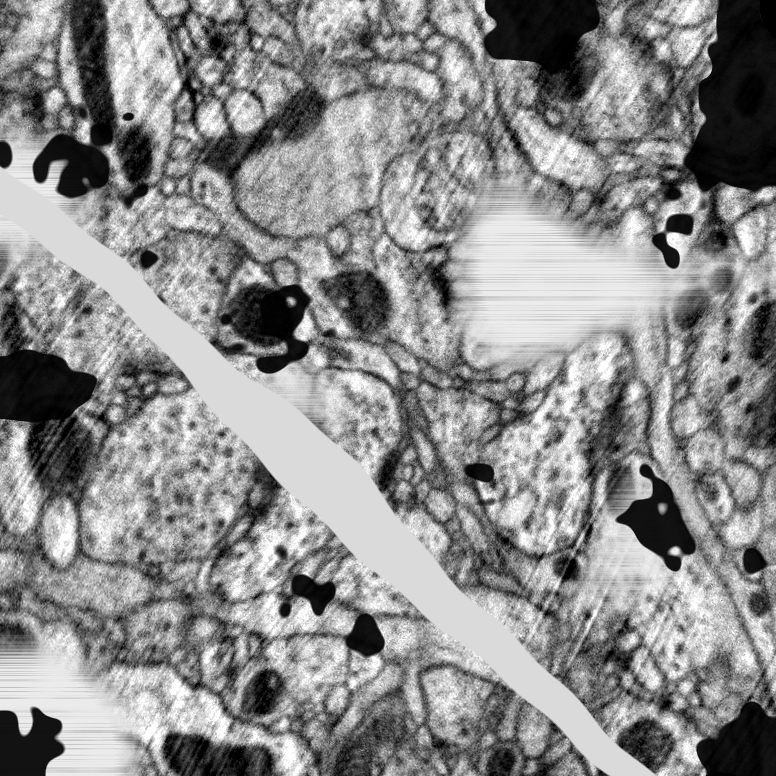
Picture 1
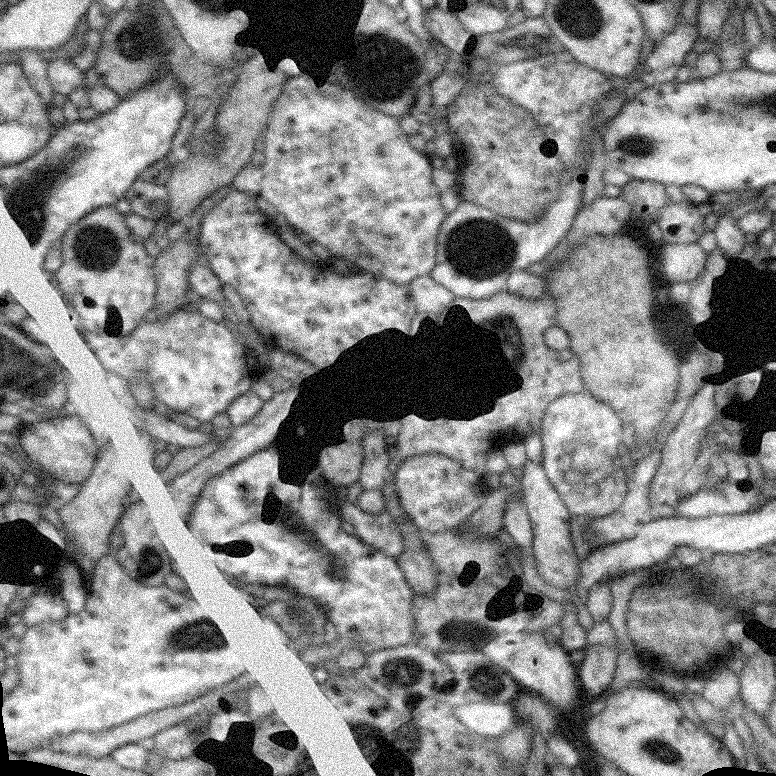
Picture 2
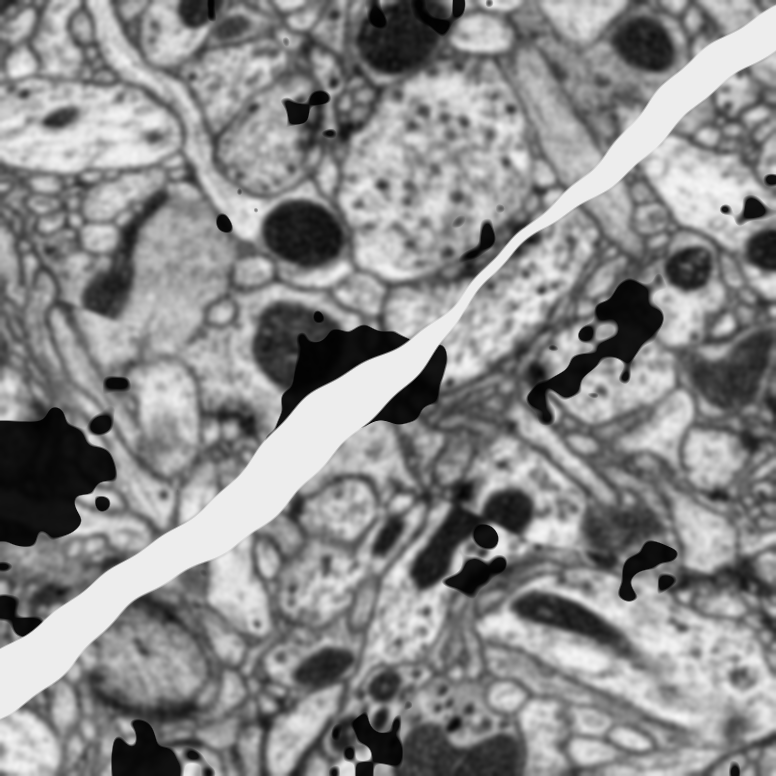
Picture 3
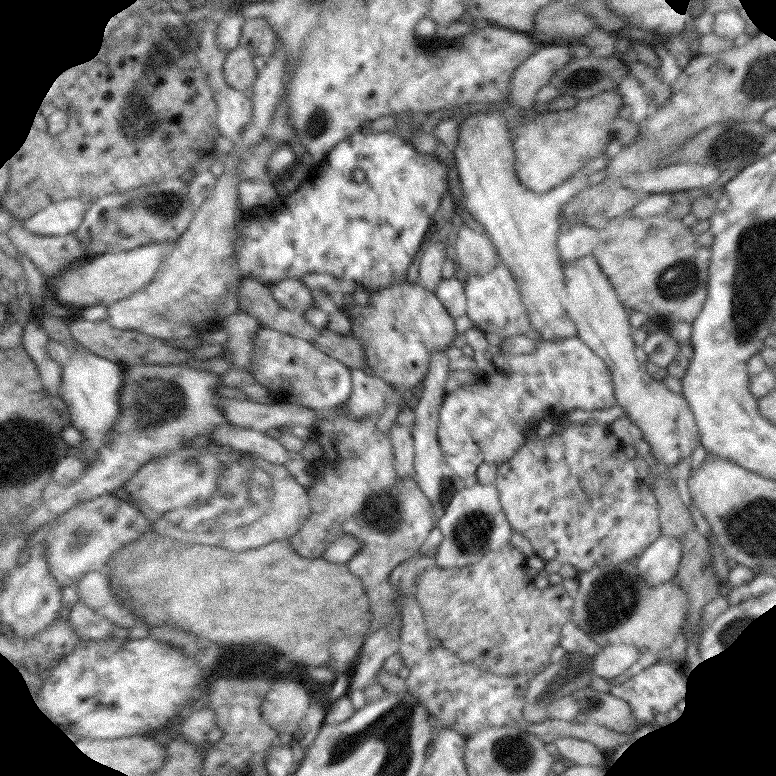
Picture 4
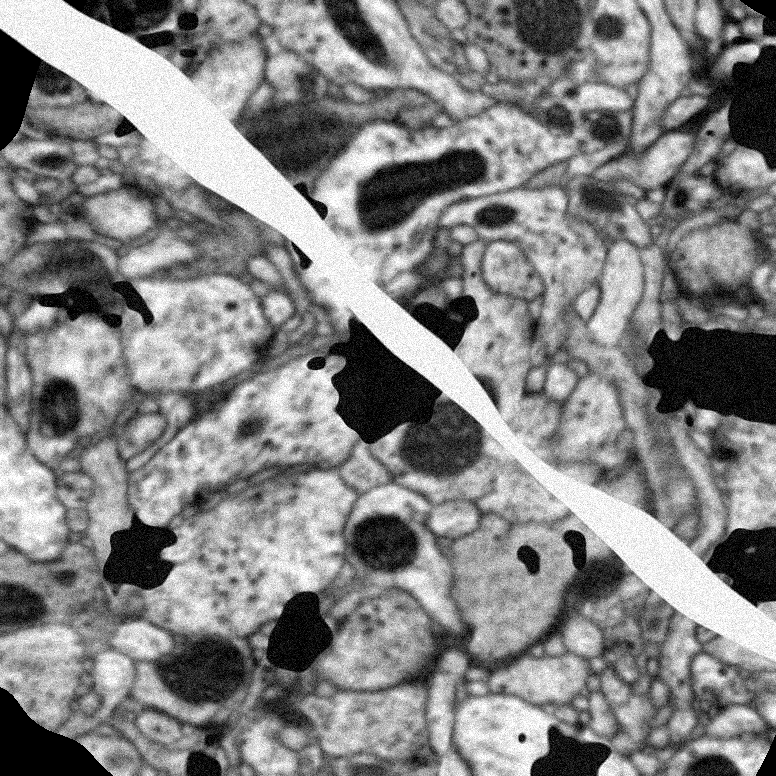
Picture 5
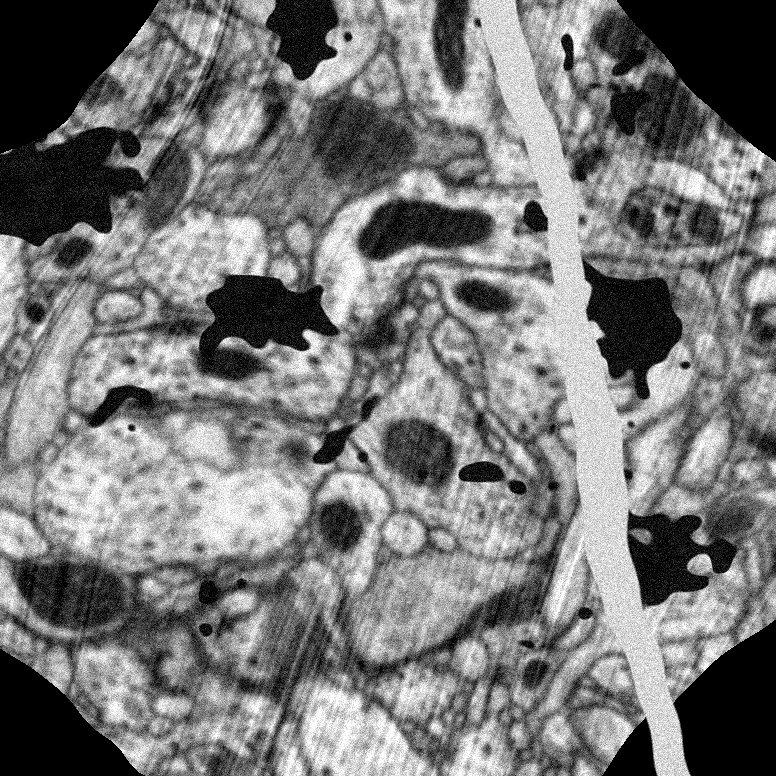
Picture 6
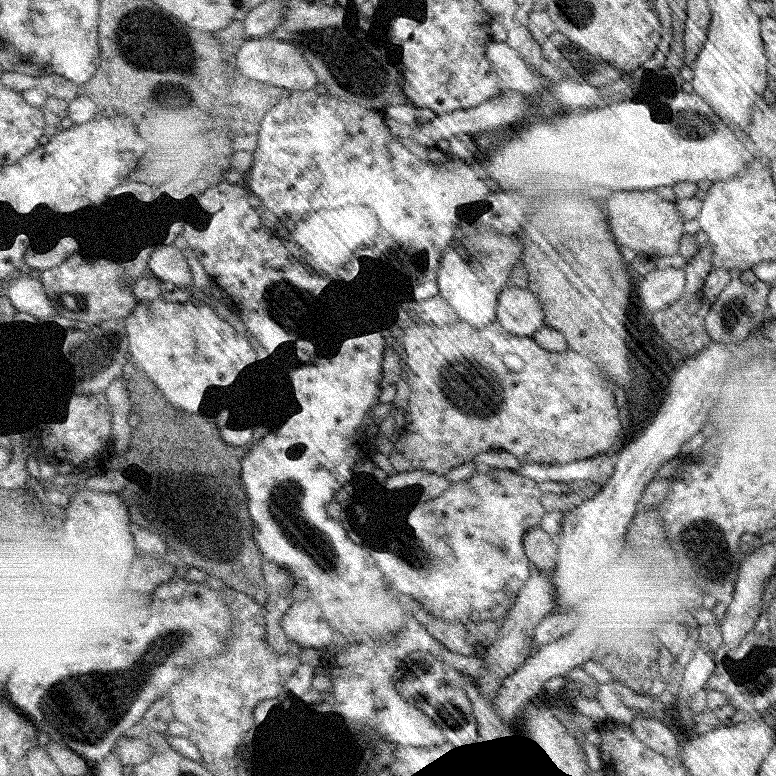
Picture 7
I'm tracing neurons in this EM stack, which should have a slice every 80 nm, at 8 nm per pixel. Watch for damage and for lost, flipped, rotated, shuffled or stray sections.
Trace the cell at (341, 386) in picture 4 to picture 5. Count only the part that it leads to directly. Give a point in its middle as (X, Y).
(503, 266)

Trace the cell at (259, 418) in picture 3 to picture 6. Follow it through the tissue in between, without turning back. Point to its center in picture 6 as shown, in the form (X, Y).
(429, 436)

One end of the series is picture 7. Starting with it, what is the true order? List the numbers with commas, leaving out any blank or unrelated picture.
7, 6, 5, 3, 2, 1, 4

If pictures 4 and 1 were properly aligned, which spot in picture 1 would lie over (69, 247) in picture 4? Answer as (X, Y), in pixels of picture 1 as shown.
(722, 221)

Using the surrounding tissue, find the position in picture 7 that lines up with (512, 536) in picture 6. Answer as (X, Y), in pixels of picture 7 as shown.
(593, 406)

